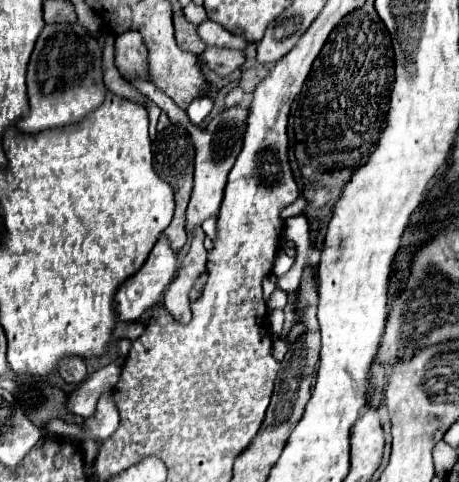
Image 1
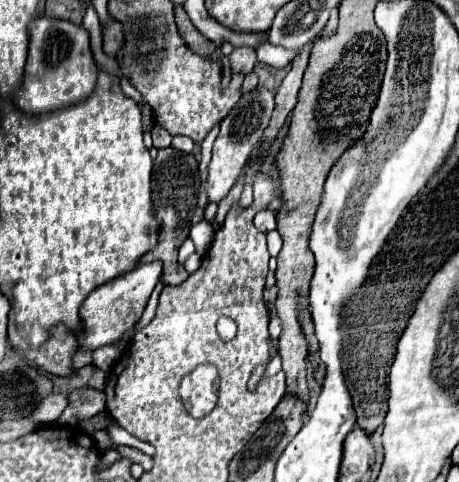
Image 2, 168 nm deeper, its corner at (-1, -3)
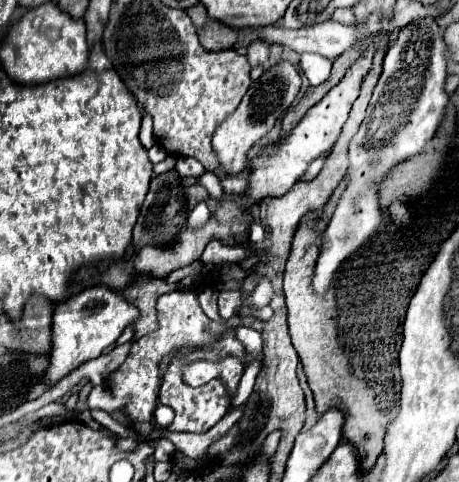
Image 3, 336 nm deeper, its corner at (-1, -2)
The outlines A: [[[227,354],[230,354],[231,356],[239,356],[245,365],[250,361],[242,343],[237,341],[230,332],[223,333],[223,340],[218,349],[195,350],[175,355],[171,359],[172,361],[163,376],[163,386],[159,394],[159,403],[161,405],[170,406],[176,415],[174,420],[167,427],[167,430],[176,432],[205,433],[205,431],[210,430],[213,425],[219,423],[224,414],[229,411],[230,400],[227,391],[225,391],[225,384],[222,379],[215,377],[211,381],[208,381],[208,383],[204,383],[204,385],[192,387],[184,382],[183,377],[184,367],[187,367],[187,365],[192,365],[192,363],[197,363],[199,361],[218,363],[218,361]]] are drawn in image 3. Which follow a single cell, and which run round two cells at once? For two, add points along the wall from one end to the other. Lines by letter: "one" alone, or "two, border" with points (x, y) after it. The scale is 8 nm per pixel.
A: one

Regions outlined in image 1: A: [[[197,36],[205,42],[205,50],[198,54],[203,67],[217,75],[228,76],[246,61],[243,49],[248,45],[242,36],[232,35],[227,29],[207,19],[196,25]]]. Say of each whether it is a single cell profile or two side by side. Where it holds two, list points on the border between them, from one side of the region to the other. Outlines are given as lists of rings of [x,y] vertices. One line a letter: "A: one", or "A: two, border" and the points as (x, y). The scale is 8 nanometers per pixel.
A: two, border (206, 46), (213, 45), (241, 50)

